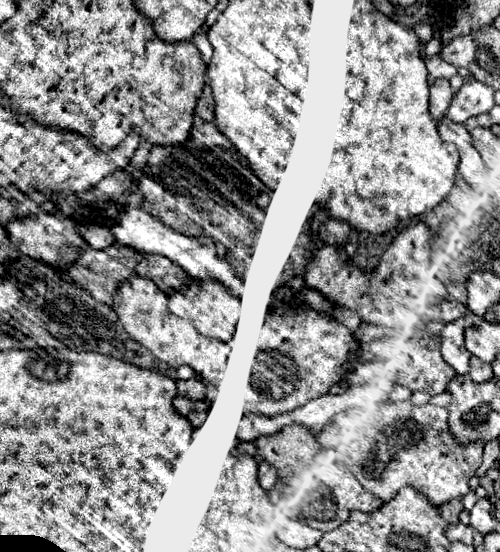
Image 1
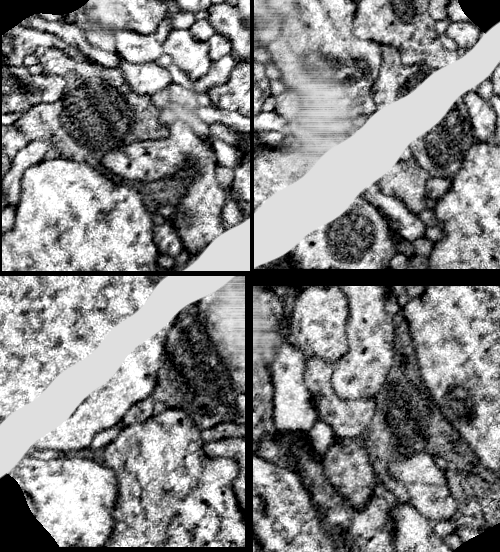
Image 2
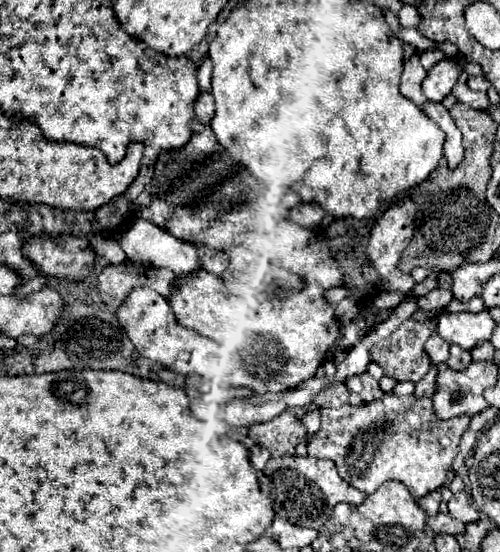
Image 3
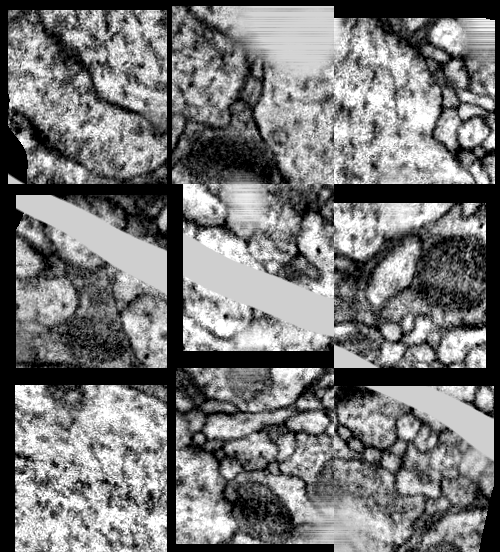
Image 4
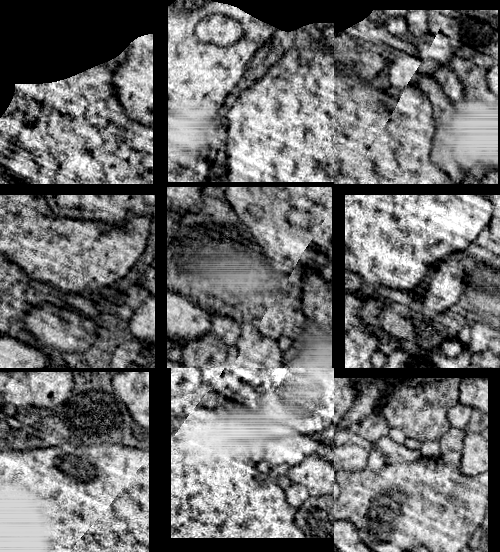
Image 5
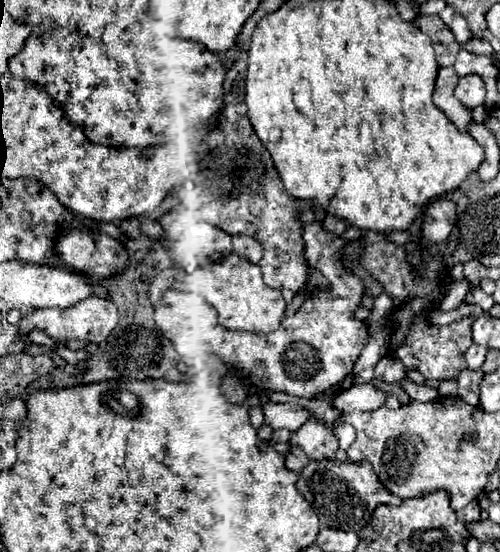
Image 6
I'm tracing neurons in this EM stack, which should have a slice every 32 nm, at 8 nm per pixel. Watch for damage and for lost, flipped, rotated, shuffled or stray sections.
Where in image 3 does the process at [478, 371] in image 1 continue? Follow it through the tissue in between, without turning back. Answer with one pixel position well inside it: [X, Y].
[458, 360]

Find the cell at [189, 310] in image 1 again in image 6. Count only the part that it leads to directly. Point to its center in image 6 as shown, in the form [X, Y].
[246, 305]

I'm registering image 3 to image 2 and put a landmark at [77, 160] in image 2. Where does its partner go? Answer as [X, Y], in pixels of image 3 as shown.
[423, 180]

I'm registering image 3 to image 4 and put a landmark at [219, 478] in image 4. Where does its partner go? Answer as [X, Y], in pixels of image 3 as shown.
[250, 467]

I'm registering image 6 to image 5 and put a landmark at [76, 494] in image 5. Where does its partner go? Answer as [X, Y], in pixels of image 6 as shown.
[119, 429]

